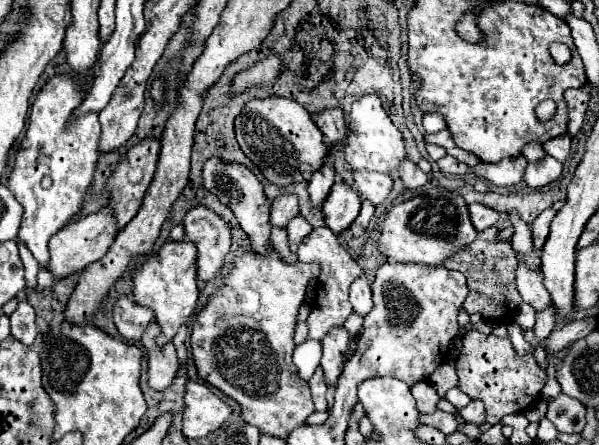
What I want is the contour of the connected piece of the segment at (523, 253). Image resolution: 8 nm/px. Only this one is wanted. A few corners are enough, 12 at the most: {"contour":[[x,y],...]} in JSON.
{"contour":[[516,213],[510,239],[518,261],[528,269],[540,267],[540,253],[532,245],[530,225]]}

